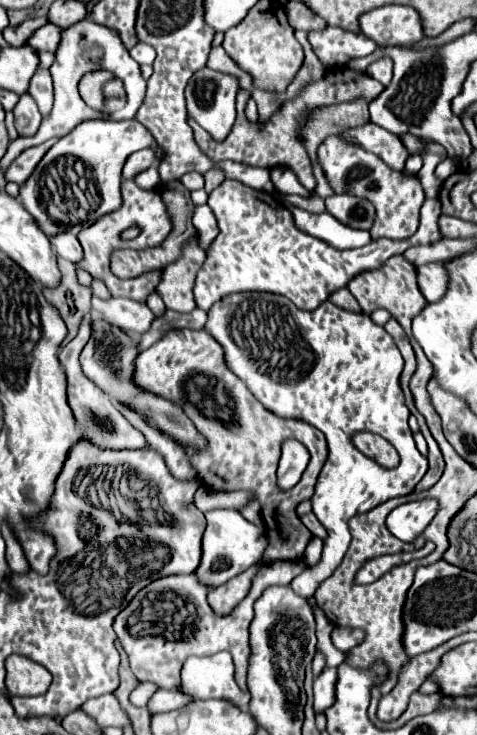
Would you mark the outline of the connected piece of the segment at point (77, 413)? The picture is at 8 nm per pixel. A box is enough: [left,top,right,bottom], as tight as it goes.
[60,314,146,448]

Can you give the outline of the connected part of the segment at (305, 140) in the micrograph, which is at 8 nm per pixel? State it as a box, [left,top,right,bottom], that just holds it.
[300,99,369,200]

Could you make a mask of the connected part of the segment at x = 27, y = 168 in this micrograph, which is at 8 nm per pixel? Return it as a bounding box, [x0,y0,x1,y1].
[6,140,56,184]

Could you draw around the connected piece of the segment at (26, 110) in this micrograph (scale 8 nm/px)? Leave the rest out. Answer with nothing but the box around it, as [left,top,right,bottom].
[14,94,42,138]

